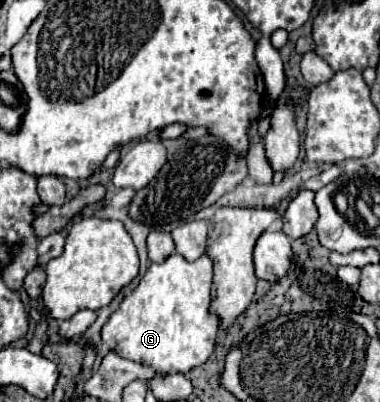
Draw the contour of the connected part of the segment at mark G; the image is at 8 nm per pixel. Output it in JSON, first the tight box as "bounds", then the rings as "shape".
{"bounds":[101,254,219,376],"shape":[[[171,254],[163,264],[151,264],[139,286],[121,302],[121,306],[111,314],[107,324],[103,326],[101,340],[107,350],[113,350],[117,356],[151,366],[157,376],[189,372],[207,362],[211,352],[215,350],[215,338],[219,330],[219,318],[209,312],[211,302],[211,278],[213,278],[213,262],[209,256],[201,256],[195,262],[187,262],[179,254]]]}

